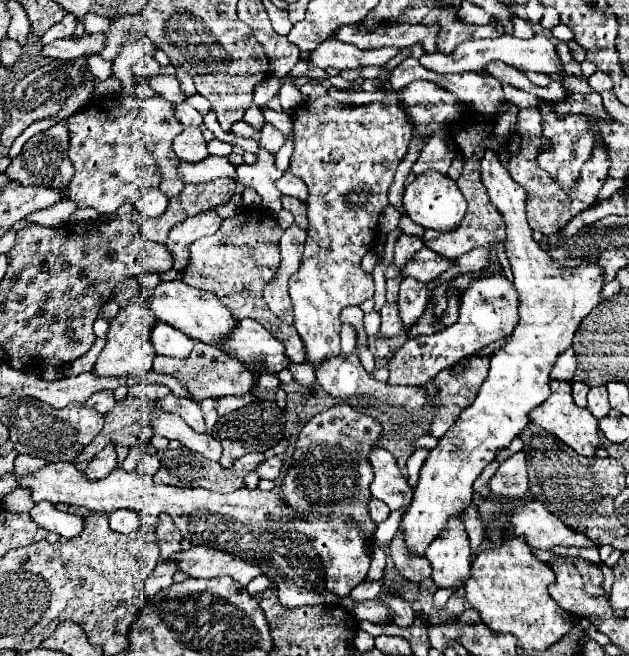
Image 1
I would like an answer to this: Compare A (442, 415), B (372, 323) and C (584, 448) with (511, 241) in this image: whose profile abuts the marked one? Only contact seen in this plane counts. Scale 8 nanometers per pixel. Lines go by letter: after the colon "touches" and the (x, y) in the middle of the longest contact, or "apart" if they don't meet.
A: touches (472, 402)
B: apart
C: touches (541, 403)

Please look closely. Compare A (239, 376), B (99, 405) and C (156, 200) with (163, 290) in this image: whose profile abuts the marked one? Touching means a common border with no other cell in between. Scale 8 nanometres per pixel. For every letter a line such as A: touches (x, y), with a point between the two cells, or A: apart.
A: touches (206, 342)
B: apart
C: apart

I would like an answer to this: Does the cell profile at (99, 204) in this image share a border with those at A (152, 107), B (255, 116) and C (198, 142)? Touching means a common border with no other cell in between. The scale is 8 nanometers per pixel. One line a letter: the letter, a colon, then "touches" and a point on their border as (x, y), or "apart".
A: touches (154, 161)
B: apart
C: apart

